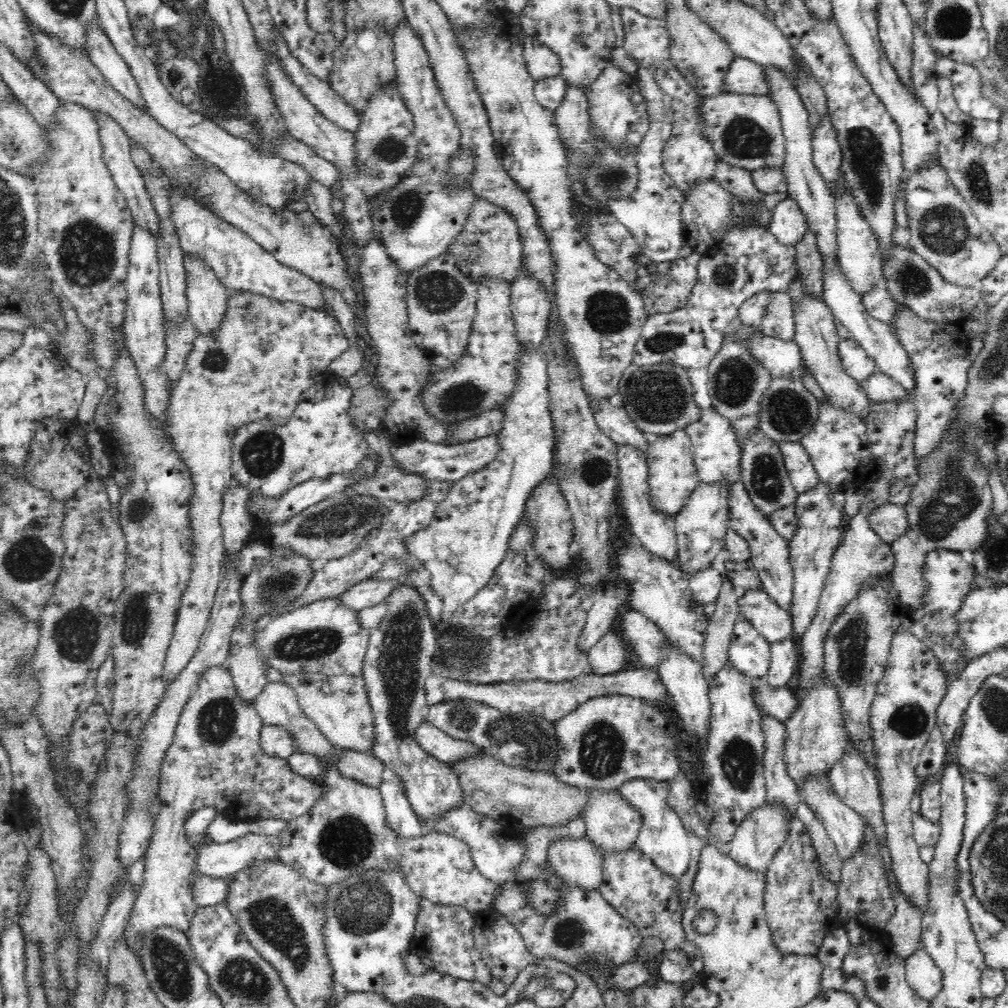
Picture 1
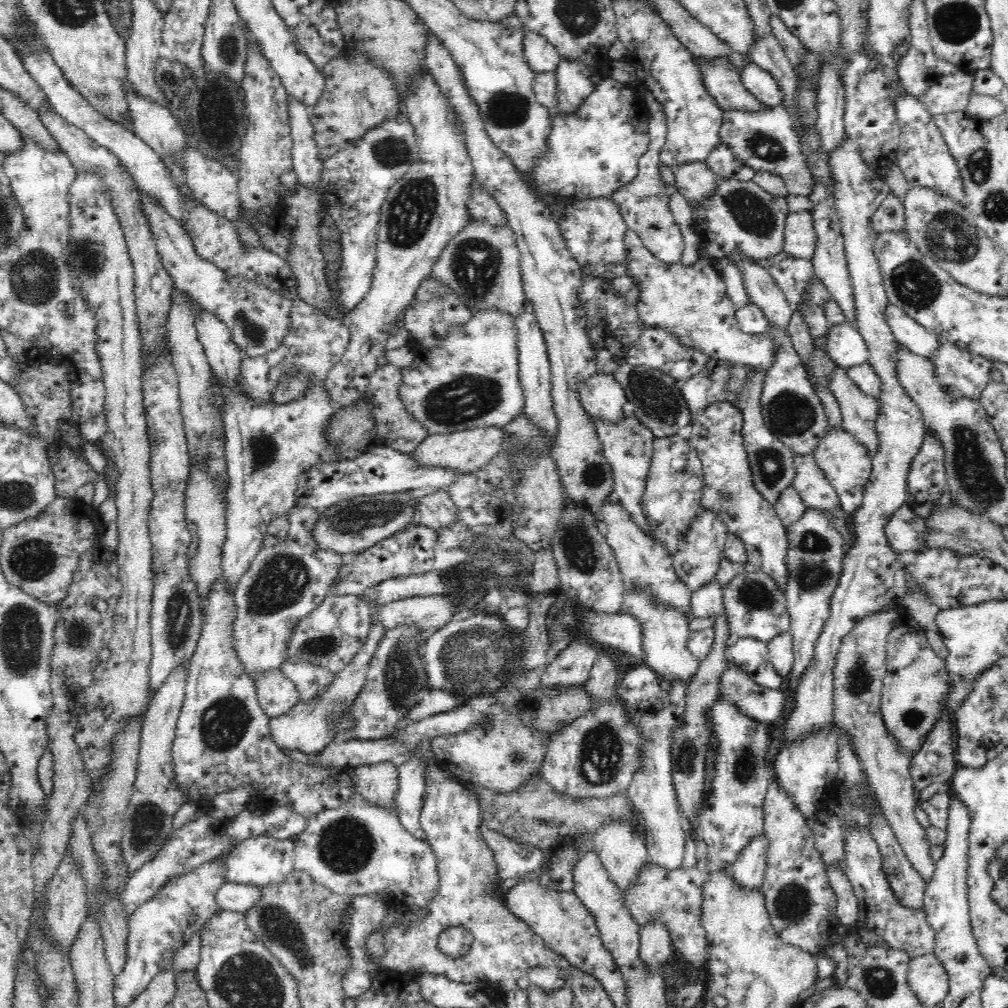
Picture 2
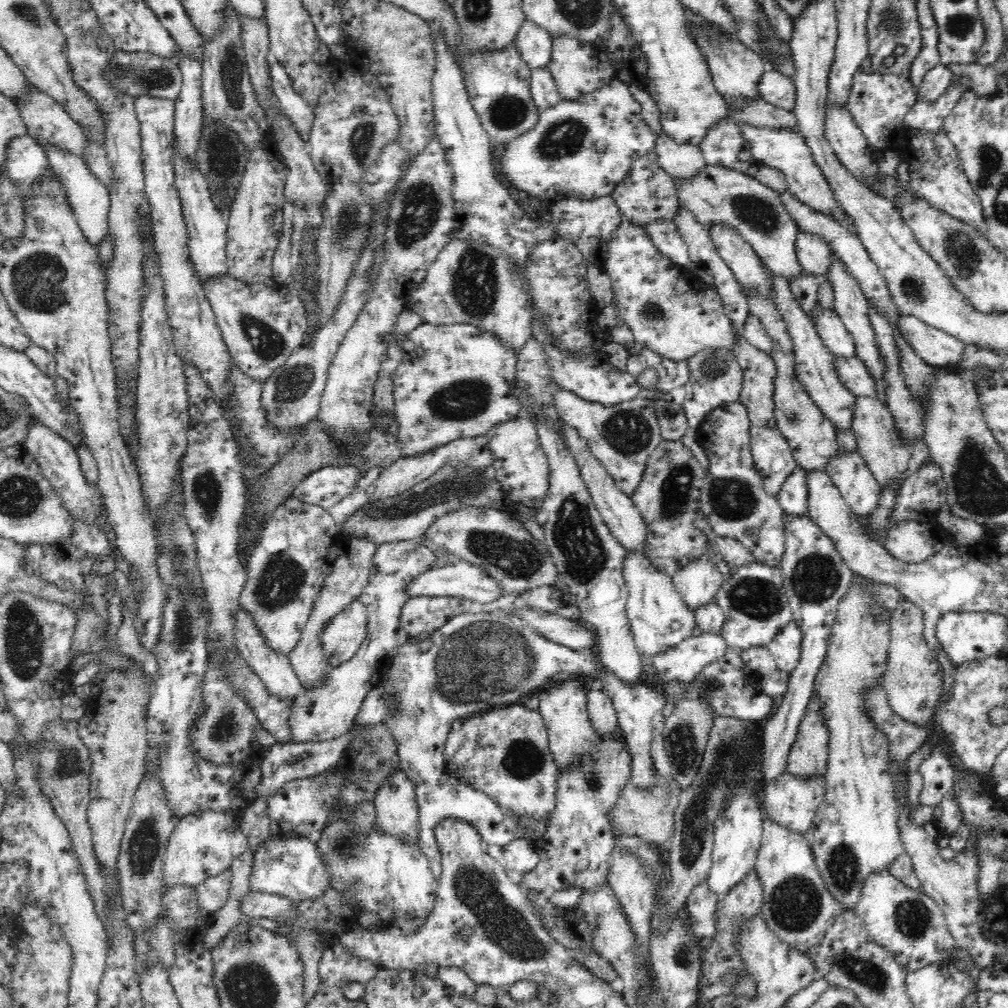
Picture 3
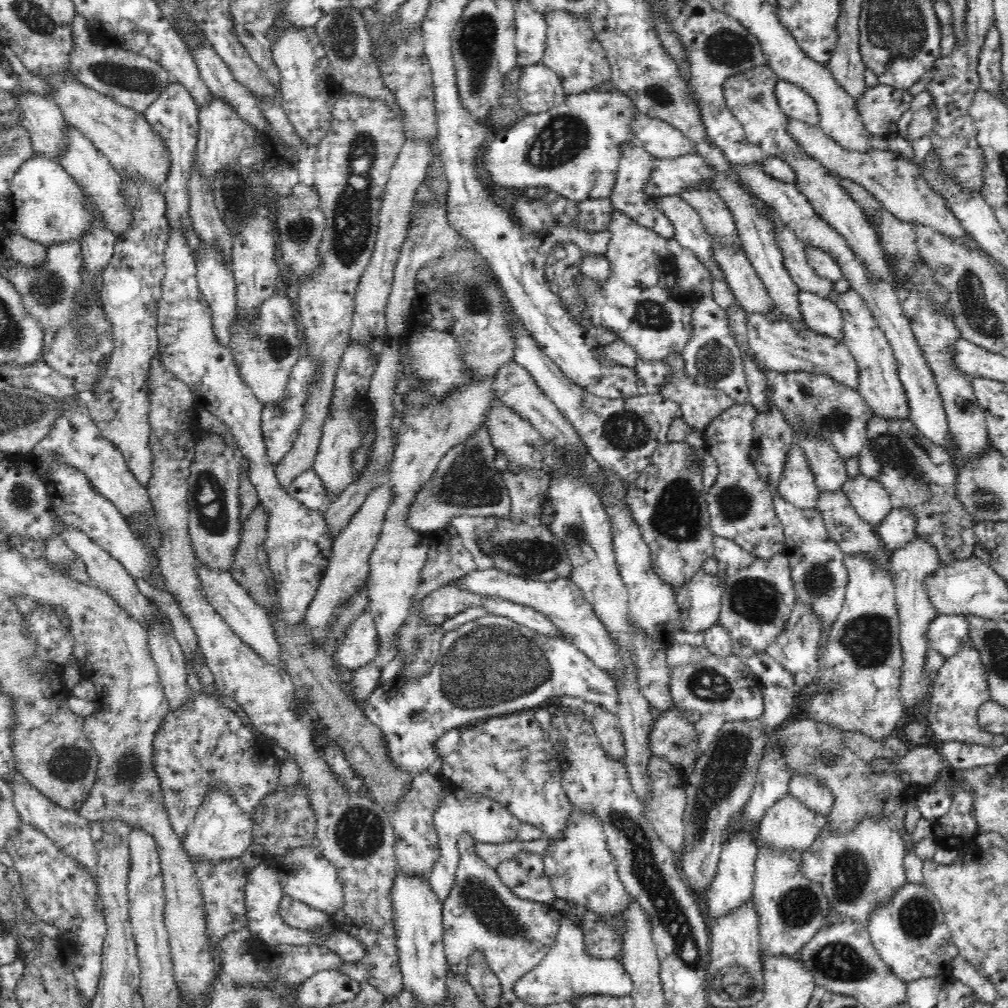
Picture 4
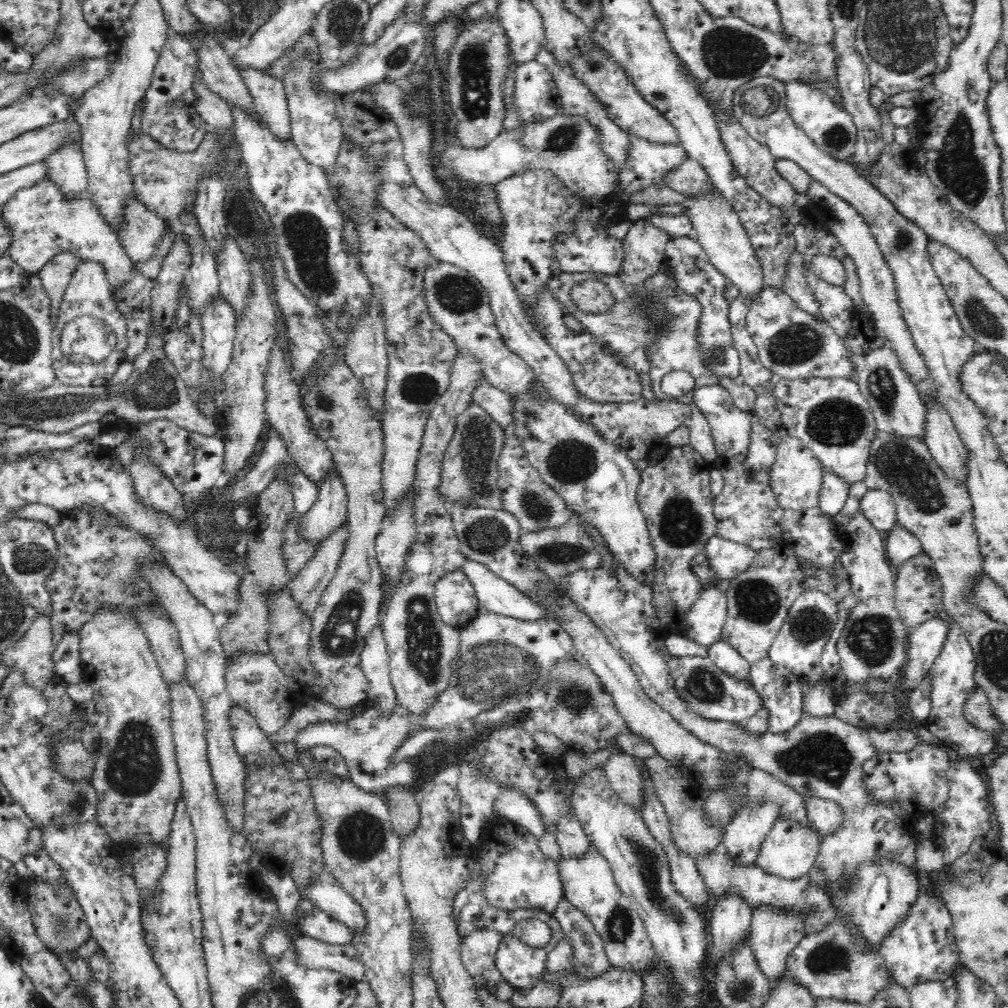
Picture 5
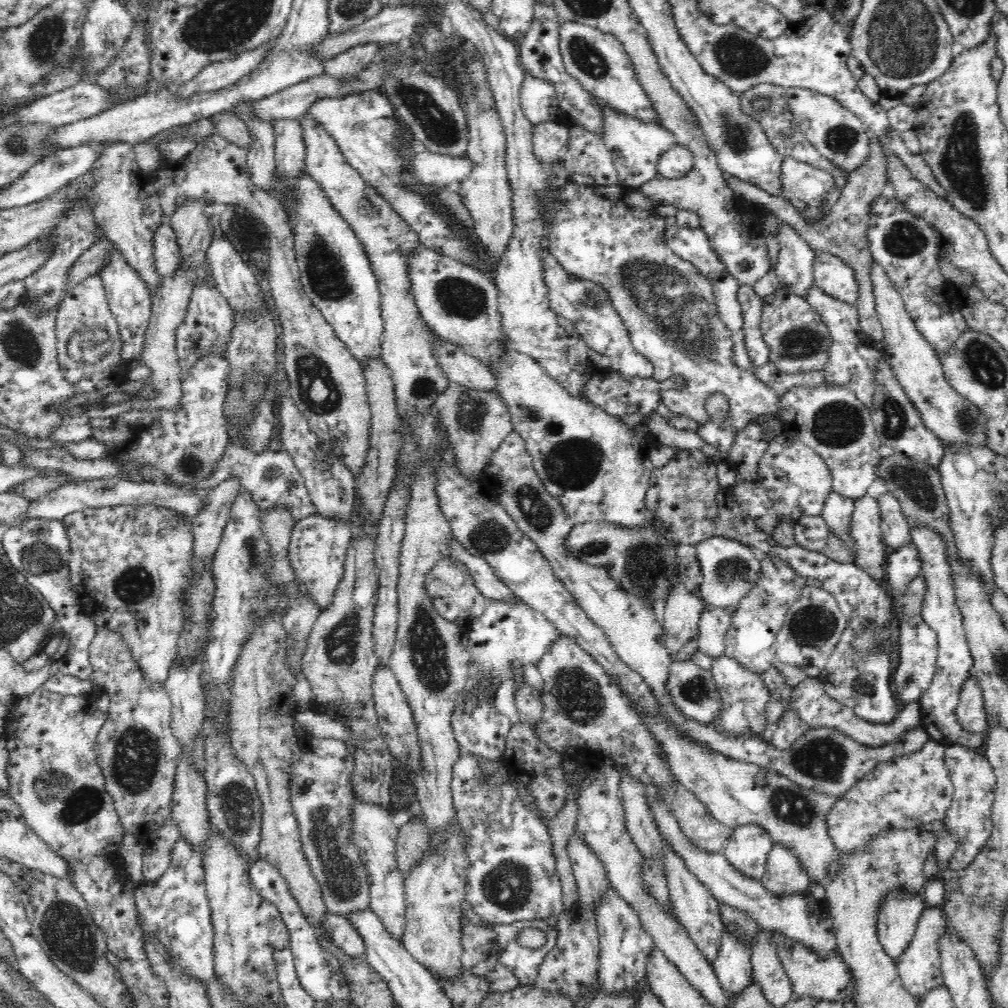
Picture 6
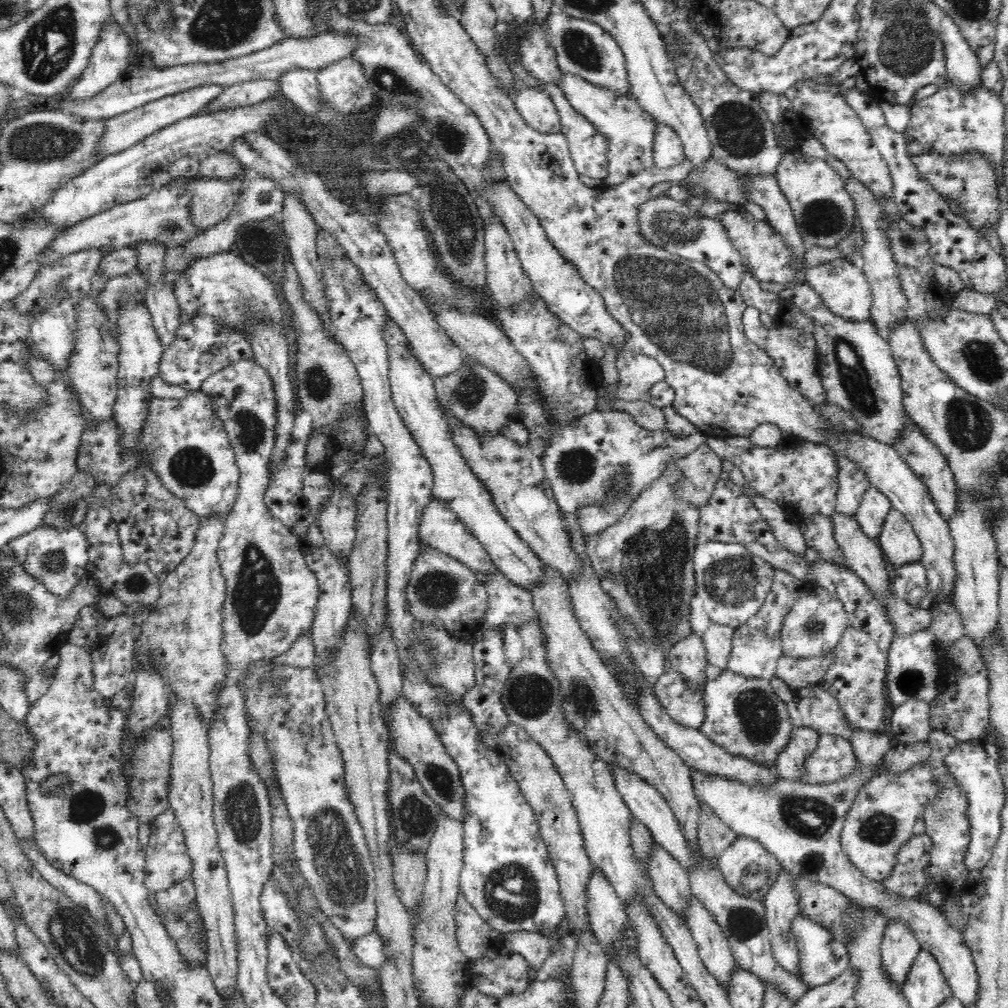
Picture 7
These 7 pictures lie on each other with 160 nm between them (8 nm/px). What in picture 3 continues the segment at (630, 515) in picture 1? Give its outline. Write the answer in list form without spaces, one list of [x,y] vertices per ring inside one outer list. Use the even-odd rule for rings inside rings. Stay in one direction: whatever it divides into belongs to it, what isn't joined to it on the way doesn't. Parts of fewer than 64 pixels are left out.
[[[552,382],[552,397],[563,422],[575,428],[586,440],[594,456],[602,463],[606,472],[614,479],[616,486],[629,497],[636,492],[647,465],[648,457],[662,442],[661,428],[654,409],[652,397],[643,395],[613,406],[584,400],[555,382]]]

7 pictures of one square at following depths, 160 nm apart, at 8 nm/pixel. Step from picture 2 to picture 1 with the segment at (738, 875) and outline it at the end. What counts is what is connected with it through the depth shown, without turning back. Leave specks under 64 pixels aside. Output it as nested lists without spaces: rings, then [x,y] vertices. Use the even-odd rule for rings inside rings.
[[[766,801],[758,808],[751,810],[735,830],[728,855],[750,870],[766,873],[774,855],[784,846],[788,838],[788,828],[790,828],[790,813],[786,805],[770,804]]]

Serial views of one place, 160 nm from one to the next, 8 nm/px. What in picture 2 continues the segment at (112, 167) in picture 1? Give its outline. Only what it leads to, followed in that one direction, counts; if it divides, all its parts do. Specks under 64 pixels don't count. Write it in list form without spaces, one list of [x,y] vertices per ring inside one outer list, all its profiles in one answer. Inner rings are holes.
[[[140,191],[140,201],[143,215],[147,216],[156,243],[157,254],[163,268],[172,277],[174,286],[187,292],[190,298],[224,321],[224,325],[232,333],[232,341],[238,345],[243,356],[262,356],[278,348],[289,331],[289,312],[293,300],[283,298],[276,290],[260,286],[255,280],[226,275],[224,271],[197,255],[192,239],[182,225],[161,208],[156,200]]]

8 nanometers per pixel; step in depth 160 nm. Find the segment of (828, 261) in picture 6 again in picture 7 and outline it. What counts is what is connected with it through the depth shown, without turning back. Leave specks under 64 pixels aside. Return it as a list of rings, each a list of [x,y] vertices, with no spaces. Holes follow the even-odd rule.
[[[846,258],[837,259],[806,270],[804,279],[820,295],[828,309],[836,315],[852,319],[852,321],[871,319],[873,296],[871,295],[871,284],[863,268],[856,268]]]

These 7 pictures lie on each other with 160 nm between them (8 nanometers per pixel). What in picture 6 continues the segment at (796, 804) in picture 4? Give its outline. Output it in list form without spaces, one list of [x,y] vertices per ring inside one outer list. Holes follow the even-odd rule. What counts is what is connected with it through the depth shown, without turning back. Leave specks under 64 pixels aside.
[[[773,843],[767,858],[761,884],[773,894],[792,895],[804,892],[810,886],[810,875],[802,867],[794,850]]]

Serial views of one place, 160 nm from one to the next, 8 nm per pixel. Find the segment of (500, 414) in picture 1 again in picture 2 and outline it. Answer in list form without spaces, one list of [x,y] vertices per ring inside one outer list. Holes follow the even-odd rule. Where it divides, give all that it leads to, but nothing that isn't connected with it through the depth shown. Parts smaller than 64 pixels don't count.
[[[498,426],[476,427],[463,431],[428,435],[412,453],[412,457],[422,467],[442,467],[454,469],[460,475],[480,470],[500,452],[503,444],[503,430]]]

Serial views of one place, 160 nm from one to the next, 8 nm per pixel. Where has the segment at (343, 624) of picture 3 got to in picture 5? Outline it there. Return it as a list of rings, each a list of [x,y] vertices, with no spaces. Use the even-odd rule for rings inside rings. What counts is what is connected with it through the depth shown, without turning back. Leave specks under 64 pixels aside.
[[[380,625],[368,636],[366,646],[360,654],[360,669],[370,682],[368,699],[374,707],[389,713],[397,702],[396,691],[392,687],[387,645]]]

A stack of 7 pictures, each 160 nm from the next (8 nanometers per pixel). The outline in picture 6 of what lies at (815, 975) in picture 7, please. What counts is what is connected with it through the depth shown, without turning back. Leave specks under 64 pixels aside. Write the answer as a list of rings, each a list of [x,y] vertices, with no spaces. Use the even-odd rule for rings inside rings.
[[[649,791],[646,794],[646,799],[648,799],[648,805],[654,813],[654,821],[658,825],[660,834],[666,837],[666,841],[672,845],[676,854],[682,857],[688,870],[703,882],[719,904],[727,904],[732,908],[739,908],[747,912],[762,929],[781,932],[789,939],[806,945],[806,948],[810,948],[811,952],[833,953],[838,951],[833,918],[825,899],[825,889],[821,884],[811,882],[804,892],[798,892],[798,894],[773,894],[761,884],[761,880],[752,879],[736,870],[736,867],[733,867],[726,859],[725,853],[711,853],[694,846],[681,831],[681,826],[669,811],[667,804],[661,798],[657,798],[657,795]]]

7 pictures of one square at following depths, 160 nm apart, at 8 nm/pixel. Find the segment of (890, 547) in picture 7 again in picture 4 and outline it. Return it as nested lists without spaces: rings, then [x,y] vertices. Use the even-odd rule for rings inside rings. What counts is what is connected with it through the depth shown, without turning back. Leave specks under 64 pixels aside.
[[[862,473],[847,477],[841,488],[865,522],[879,525],[893,509],[891,498],[882,483]]]

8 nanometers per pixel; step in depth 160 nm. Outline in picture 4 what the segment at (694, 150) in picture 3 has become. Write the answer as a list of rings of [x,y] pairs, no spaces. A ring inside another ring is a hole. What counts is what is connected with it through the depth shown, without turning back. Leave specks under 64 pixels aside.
[[[638,112],[630,126],[635,133],[634,145],[644,147],[654,159],[677,160],[695,154],[695,143],[663,120]]]

